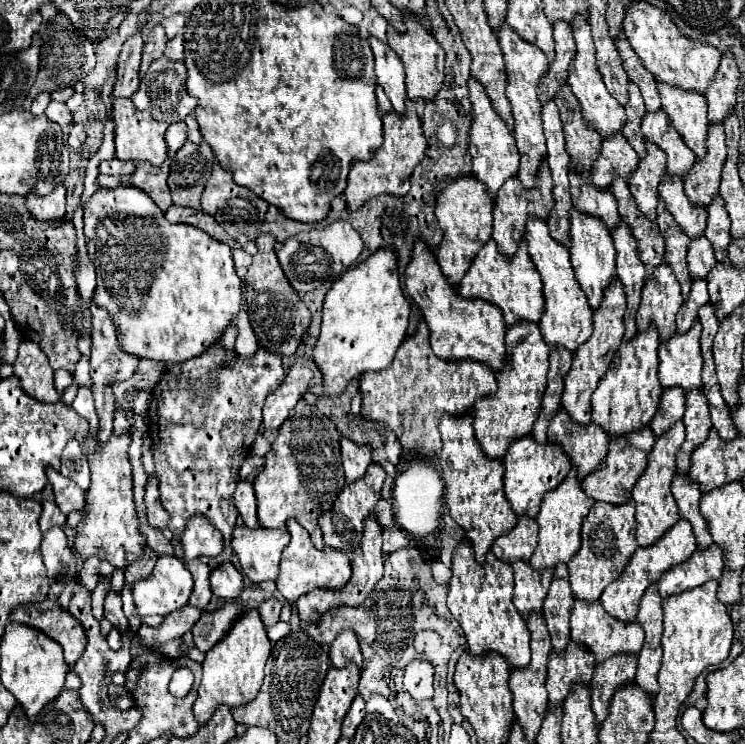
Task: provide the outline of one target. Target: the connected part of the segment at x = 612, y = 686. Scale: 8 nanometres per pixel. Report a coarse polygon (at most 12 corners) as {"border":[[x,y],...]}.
{"border":[[615,655],[595,667],[591,701],[597,727],[613,693],[633,683],[637,657]]}

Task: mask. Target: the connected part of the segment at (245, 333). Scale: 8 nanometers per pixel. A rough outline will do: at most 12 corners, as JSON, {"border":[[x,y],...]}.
{"border":[[241,311],[233,321],[239,329],[235,351],[251,357],[257,339],[247,313]]}

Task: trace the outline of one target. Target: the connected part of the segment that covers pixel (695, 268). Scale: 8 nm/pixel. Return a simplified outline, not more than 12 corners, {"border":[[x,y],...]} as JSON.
{"border":[[707,237],[691,241],[691,279],[707,279],[715,265]]}

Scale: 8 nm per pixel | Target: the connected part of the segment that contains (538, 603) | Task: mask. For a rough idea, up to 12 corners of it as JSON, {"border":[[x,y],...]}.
{"border":[[513,563],[513,603],[523,621],[543,611],[553,571]]}

